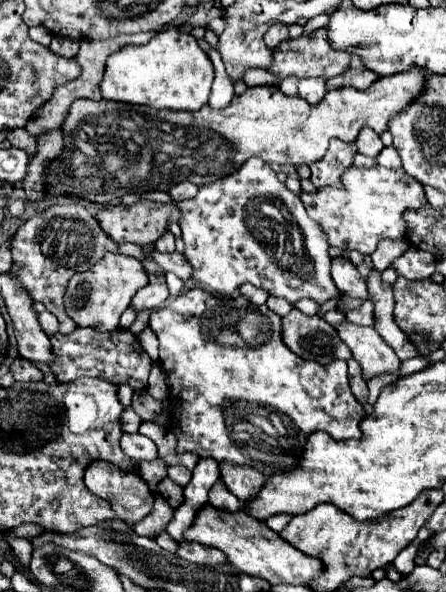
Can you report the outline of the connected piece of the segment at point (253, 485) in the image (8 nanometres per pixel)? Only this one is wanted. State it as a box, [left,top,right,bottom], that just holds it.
[221,463,265,503]

